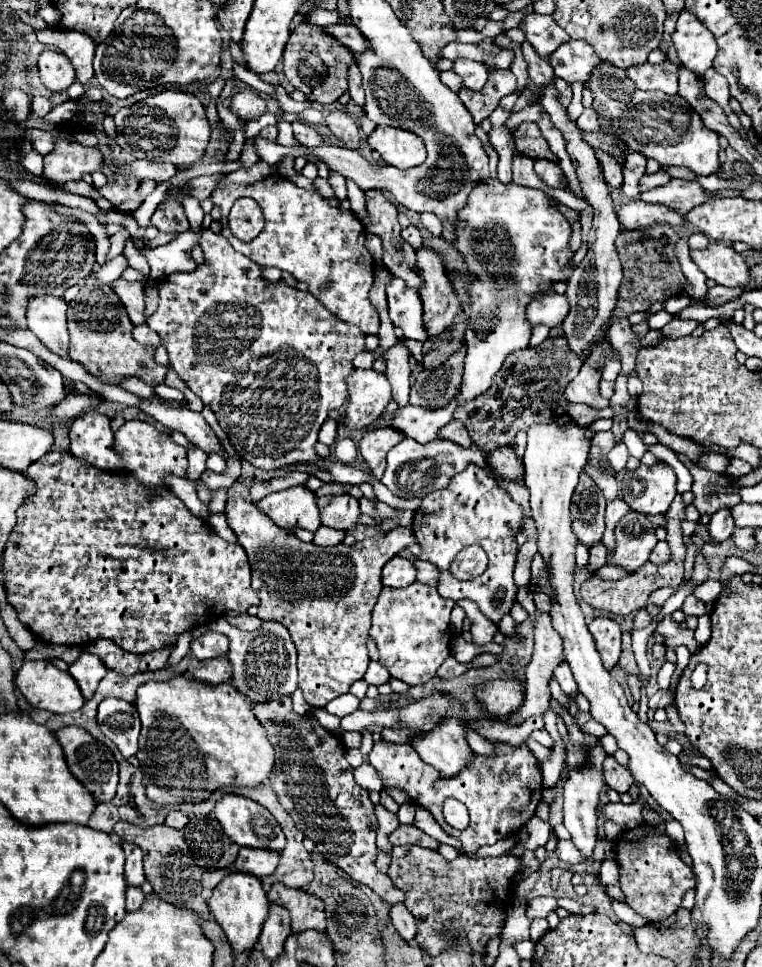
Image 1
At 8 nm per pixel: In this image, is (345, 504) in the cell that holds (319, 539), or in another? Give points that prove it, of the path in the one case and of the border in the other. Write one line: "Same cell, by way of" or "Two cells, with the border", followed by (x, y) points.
Two cells, with the border (322, 525), (326, 526), (327, 528), (345, 531), (347, 534)

